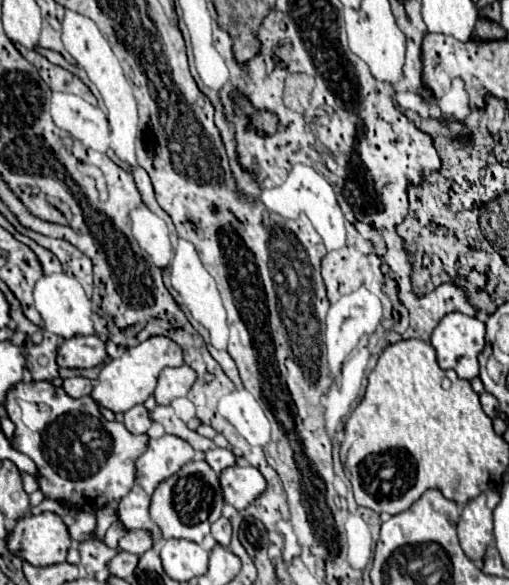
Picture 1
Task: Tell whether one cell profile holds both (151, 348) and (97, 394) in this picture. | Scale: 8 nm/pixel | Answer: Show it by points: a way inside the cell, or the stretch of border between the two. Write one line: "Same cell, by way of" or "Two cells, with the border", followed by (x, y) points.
Same cell, by way of (137, 370), (106, 394)

